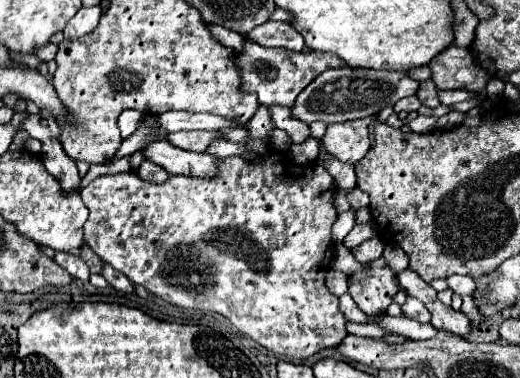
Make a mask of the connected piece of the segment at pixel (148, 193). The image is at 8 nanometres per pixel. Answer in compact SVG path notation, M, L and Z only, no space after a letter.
M259 105L255 115L245 125L245 129L249 131L249 139L245 141L245 147L253 153L253 157L233 155L227 159L217 159L215 179L197 179L193 175L169 175L169 179L165 183L143 183L143 179L139 179L137 173L127 171L127 173L117 173L117 175L101 175L95 181L91 181L87 187L81 189L83 201L89 209L89 219L83 225L85 243L101 257L101 261L109 263L111 267L115 267L117 271L127 275L127 279L131 283L143 285L149 293L153 293L173 305L185 307L185 309L201 309L201 311L225 315L241 333L245 333L247 337L251 337L253 341L263 345L265 349L277 353L279 357L285 357L287 361L303 361L321 349L335 347L347 335L345 317L339 311L339 299L333 293L329 293L329 289L325 287L325 275L327 275L329 263L333 259L331 225L337 219L337 209L333 205L333 197L335 197L337 189L335 189L335 181L333 181L331 173L327 171L327 165L321 159L317 159L309 165L297 165L287 157L287 153L281 153L269 145L269 135L275 129L273 121L271 121L269 107Z

